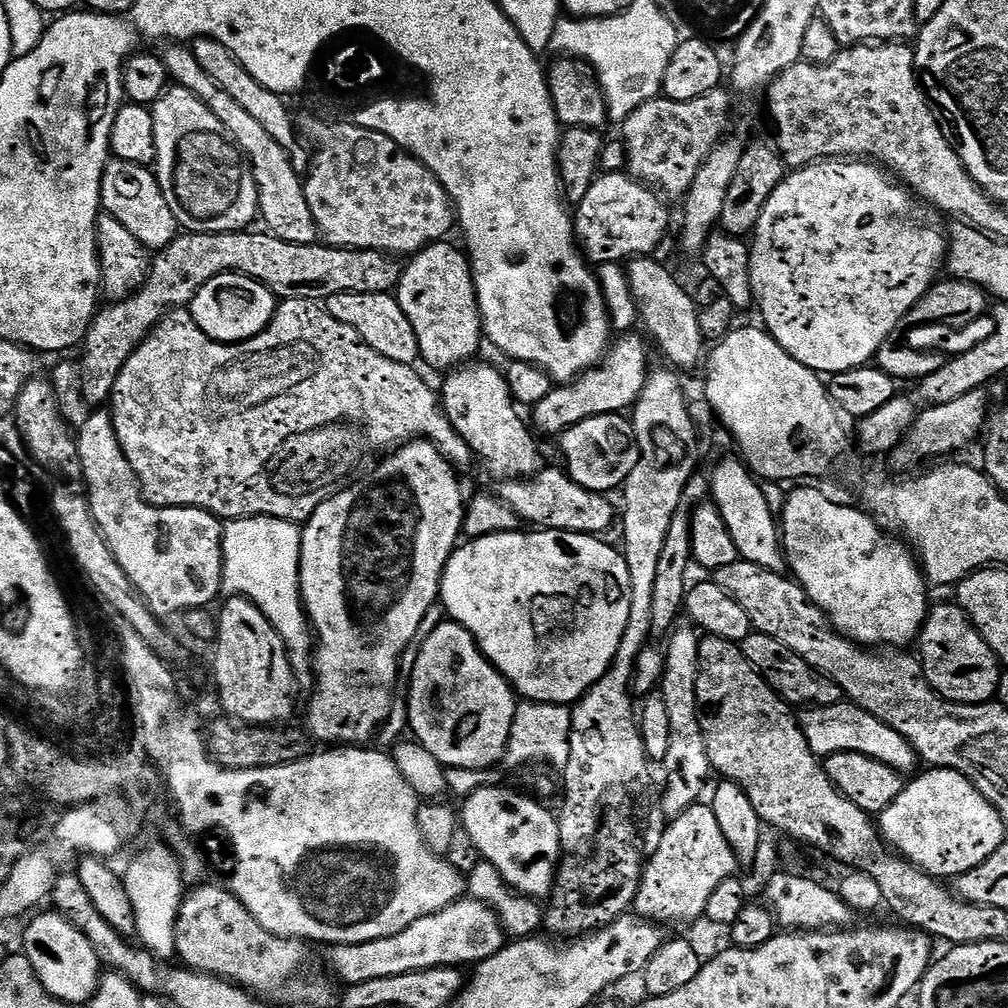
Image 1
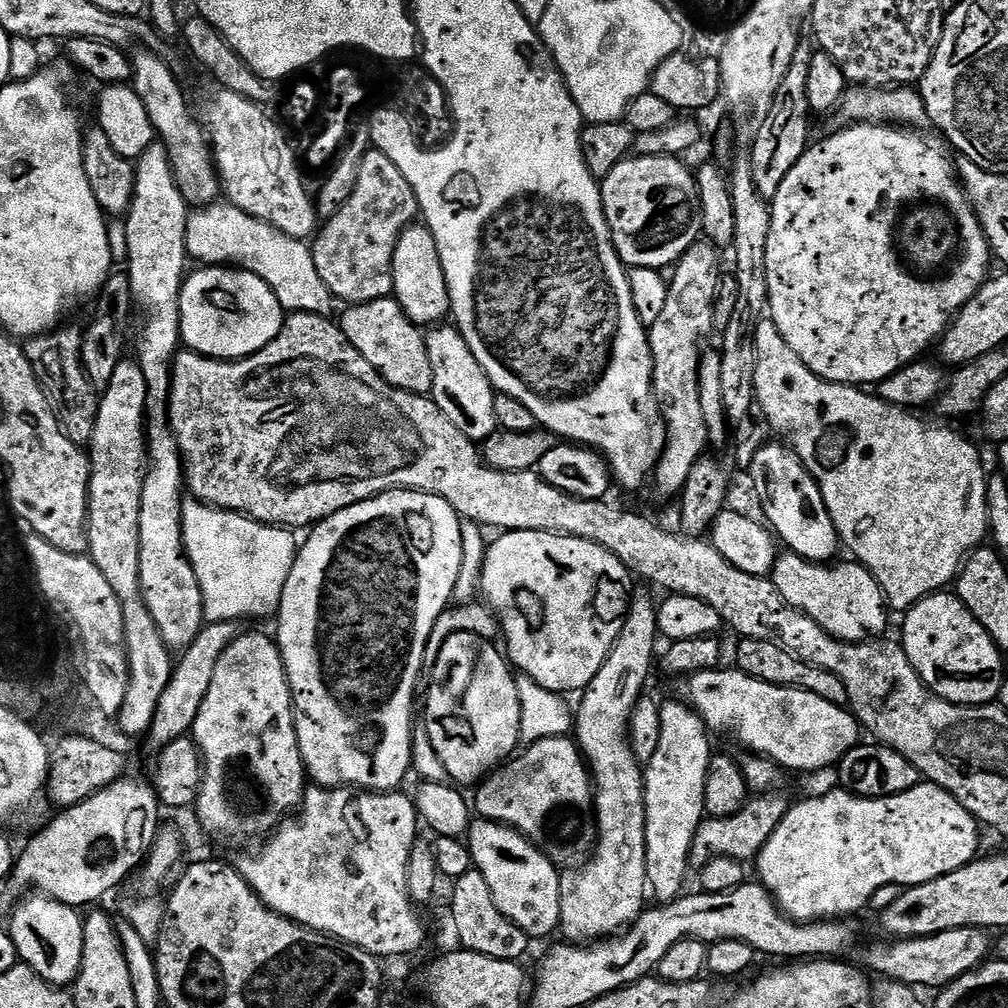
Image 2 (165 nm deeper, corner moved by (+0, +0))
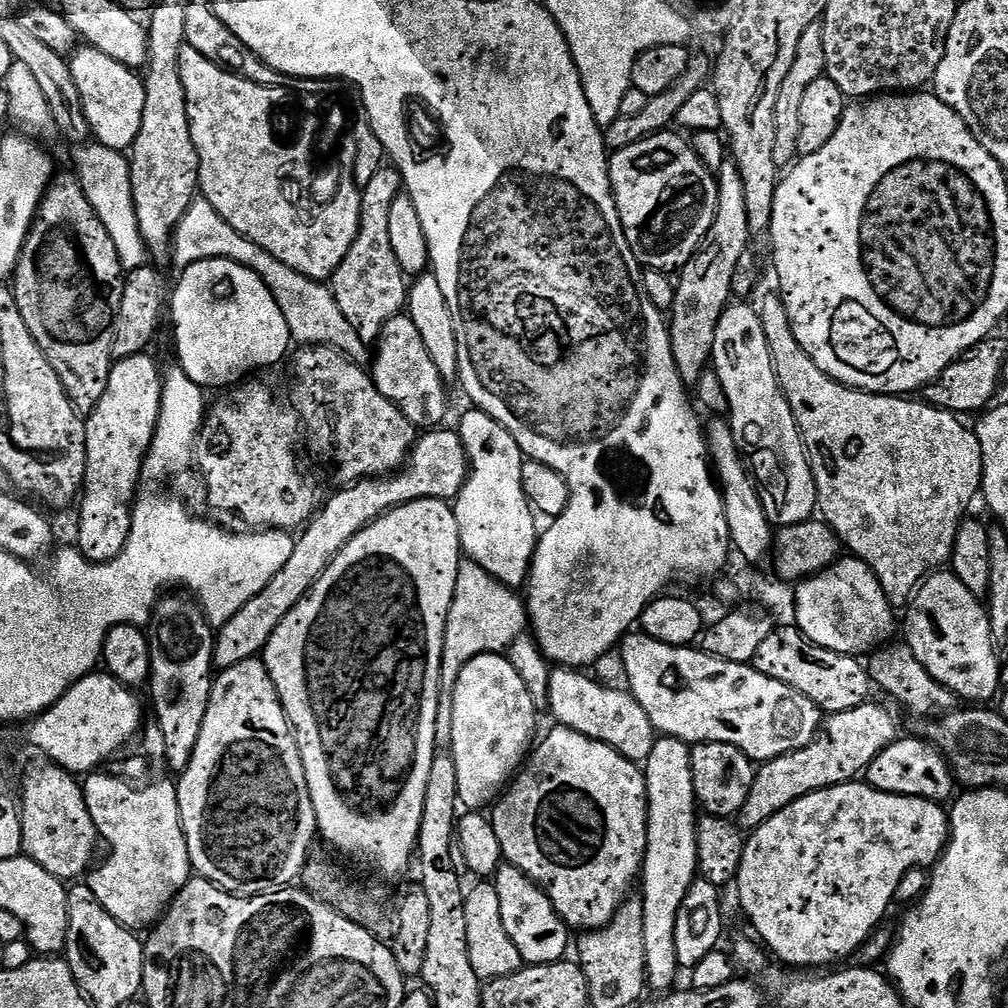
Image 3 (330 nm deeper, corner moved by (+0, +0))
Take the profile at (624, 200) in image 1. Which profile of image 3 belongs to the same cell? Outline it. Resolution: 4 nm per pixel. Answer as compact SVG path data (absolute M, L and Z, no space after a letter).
M672 130L660 132L642 142L634 142L634 146L626 146L626 150L611 153L608 161L612 196L634 258L645 269L669 274L683 268L684 263L696 253L714 222L718 206L718 186L713 169L699 160L687 139L679 140L674 133Z

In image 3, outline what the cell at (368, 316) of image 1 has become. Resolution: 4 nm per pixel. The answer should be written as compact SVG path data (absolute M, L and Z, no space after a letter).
M407 314L390 318L381 330L380 339L374 345L370 375L380 393L403 410L417 429L436 430L443 425L440 423L448 412L448 392L444 389L447 388L446 382L440 377L438 366L434 366L434 358L430 358L418 329Z

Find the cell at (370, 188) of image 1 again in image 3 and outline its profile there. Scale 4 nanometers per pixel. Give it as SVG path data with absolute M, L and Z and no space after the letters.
M392 166L380 168L378 174L374 174L374 178L370 178L370 182L363 185L360 198L362 214L360 215L358 238L354 242L354 246L350 246L350 254L346 254L346 258L342 258L338 270L334 270L330 281L334 302L338 302L338 310L342 310L346 322L350 322L350 326L354 326L354 330L358 330L358 338L362 338L362 342L369 346L375 345L376 341L380 339L380 332L386 326L386 322L390 318L401 315L408 303L410 284L404 275L402 266L398 266L398 258L394 258L394 246L390 246L390 206L394 206L394 198L401 195L400 173Z

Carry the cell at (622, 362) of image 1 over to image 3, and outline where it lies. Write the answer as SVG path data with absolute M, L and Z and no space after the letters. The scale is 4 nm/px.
M428 430L412 445L412 451L403 468L379 478L357 480L356 483L341 487L328 501L323 501L316 515L308 521L306 527L295 537L294 554L286 561L286 566L266 582L266 590L234 618L219 625L215 633L213 665L223 670L230 666L238 666L238 662L257 659L263 653L264 647L270 642L274 630L302 602L304 595L318 582L318 578L330 566L330 562L366 526L370 526L380 516L384 516L392 508L409 504L415 500L455 501L457 494L468 477L468 455L460 441L459 431L444 432L445 430Z

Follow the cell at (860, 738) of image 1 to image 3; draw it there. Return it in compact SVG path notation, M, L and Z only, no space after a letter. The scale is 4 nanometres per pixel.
M643 634L625 636L619 652L624 672L628 675L627 691L640 703L642 710L650 714L650 722L657 733L682 740L689 746L722 742L738 746L754 762L763 762L810 746L820 733L822 713L819 706L810 702L806 694L782 682L774 682L774 678L766 678L766 674L751 664L726 662L708 655L699 647L670 646Z

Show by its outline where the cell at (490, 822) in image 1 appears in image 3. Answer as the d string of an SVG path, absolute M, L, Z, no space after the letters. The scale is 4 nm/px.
M507 862L501 863L496 869L494 883L498 890L498 903L502 909L502 926L506 926L510 942L518 946L525 965L553 964L565 959L569 955L570 929L558 914L558 910L554 910L544 889L534 883L525 872Z

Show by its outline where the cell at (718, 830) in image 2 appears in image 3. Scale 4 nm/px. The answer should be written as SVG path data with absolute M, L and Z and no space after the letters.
M869 702L854 710L833 712L823 717L820 733L810 746L782 754L773 760L763 761L757 767L756 781L750 790L750 798L738 814L741 829L755 830L774 818L786 806L798 802L806 794L826 790L834 786L851 784L867 773L870 762L897 740L896 720L880 704Z

